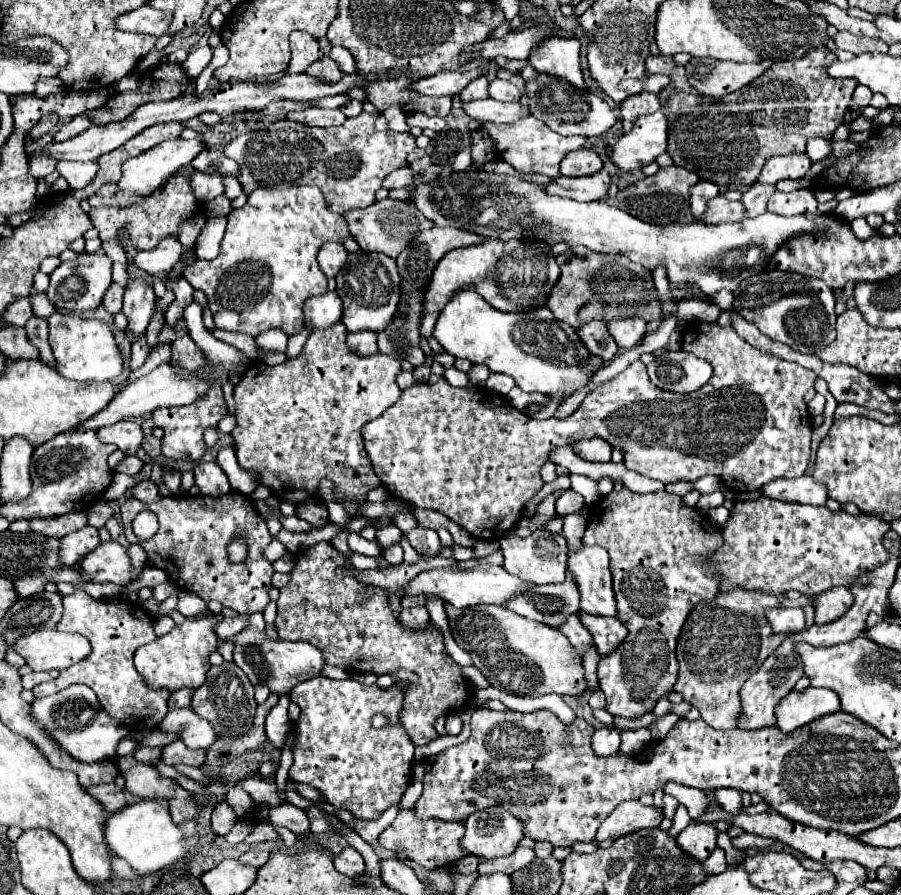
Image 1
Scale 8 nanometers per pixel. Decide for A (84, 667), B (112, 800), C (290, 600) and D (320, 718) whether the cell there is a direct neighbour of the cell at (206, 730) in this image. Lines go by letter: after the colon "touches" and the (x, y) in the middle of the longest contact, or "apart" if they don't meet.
A: touches (163, 718)
B: apart
C: apart
D: apart

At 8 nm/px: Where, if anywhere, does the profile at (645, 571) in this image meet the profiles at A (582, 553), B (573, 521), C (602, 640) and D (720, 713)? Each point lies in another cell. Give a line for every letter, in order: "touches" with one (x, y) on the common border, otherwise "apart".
A: touches (609, 569)
B: touches (584, 530)
C: touches (624, 637)
D: touches (680, 633)

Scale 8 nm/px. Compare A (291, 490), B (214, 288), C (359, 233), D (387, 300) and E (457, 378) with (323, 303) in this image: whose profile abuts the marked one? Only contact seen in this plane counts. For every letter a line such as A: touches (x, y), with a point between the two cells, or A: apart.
A: touches (325, 327)
B: touches (303, 305)
C: apart
D: touches (342, 303)
E: apart

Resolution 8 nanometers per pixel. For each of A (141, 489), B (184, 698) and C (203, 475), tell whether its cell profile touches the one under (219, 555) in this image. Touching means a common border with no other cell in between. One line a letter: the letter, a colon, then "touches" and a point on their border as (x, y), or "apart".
A: touches (143, 500)
B: apart
C: touches (215, 496)

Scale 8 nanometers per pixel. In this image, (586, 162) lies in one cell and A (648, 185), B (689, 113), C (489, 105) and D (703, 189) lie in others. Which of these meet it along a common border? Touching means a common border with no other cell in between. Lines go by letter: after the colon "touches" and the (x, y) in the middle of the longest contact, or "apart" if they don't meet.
A: apart
B: apart
C: apart
D: apart

